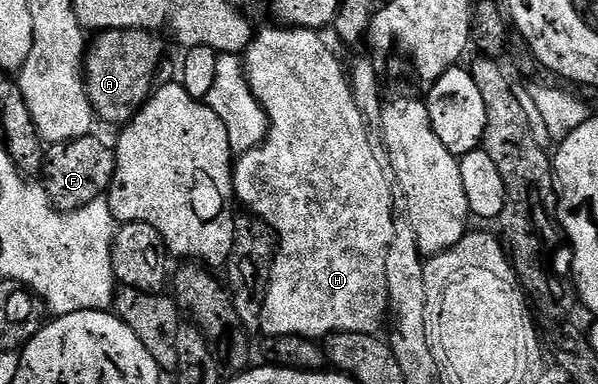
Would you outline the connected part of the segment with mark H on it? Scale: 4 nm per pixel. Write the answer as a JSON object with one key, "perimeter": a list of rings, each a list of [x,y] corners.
{"perimeter":[[[276,26],[277,28],[265,28],[261,33],[254,35],[250,39],[249,47],[245,49],[243,53],[243,65],[245,72],[245,79],[248,80],[251,91],[255,99],[261,103],[263,110],[269,117],[269,132],[266,134],[264,143],[261,143],[256,148],[251,149],[249,152],[240,153],[239,159],[233,166],[233,194],[238,201],[241,200],[246,204],[248,211],[252,215],[256,216],[258,220],[269,225],[271,231],[273,231],[274,237],[277,241],[277,256],[273,260],[273,269],[271,270],[271,278],[269,279],[269,289],[267,290],[267,298],[265,299],[265,305],[261,308],[261,326],[260,331],[266,332],[269,338],[275,336],[307,336],[310,338],[328,338],[333,335],[334,332],[368,332],[370,334],[378,331],[377,327],[381,323],[386,323],[387,313],[389,312],[389,291],[387,290],[387,256],[391,250],[391,242],[393,241],[393,235],[395,234],[395,222],[393,221],[393,203],[391,202],[391,189],[387,187],[387,182],[383,178],[383,173],[379,167],[375,154],[371,154],[371,146],[369,145],[369,125],[365,122],[365,115],[359,110],[359,106],[355,102],[353,97],[353,86],[350,77],[347,75],[347,68],[337,61],[337,56],[331,49],[325,45],[325,40],[320,31],[312,28],[294,28],[292,26]]]}

